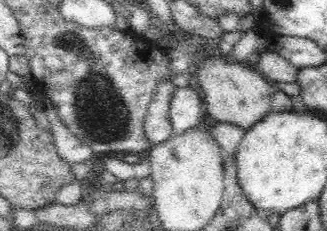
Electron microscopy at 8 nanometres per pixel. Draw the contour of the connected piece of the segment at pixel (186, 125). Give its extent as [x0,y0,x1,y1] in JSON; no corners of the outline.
[169,87,202,135]

